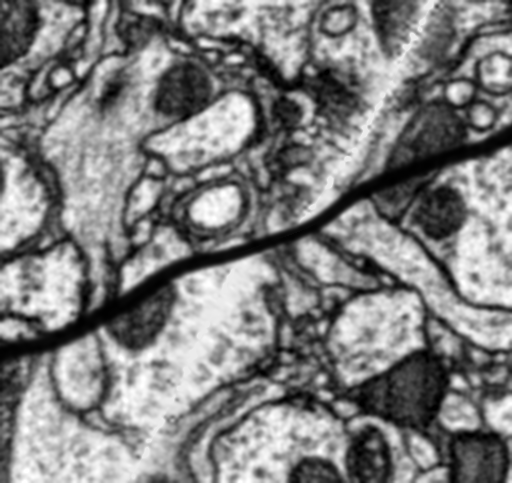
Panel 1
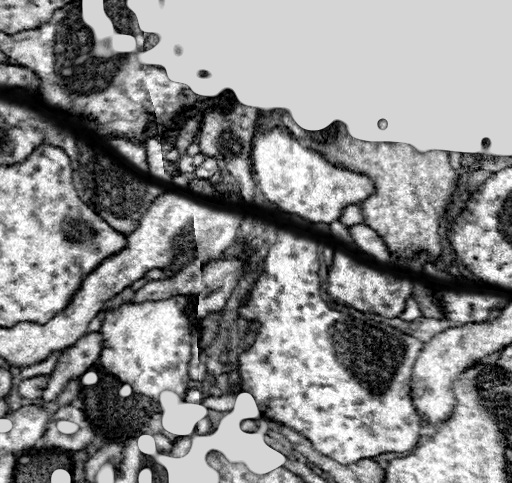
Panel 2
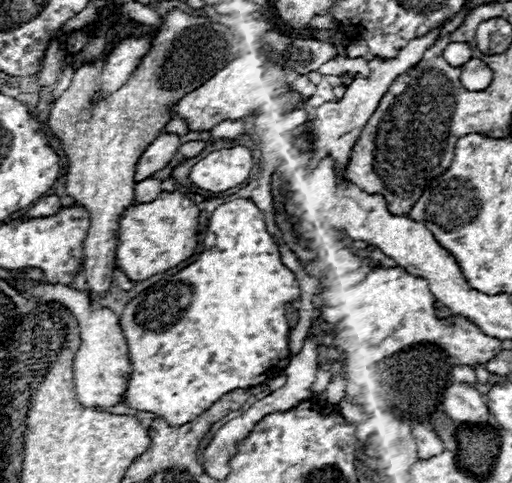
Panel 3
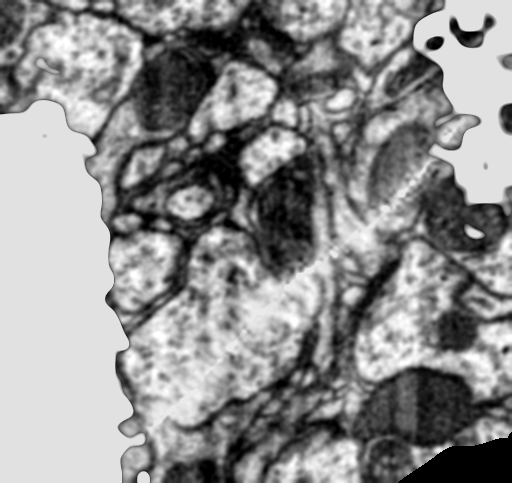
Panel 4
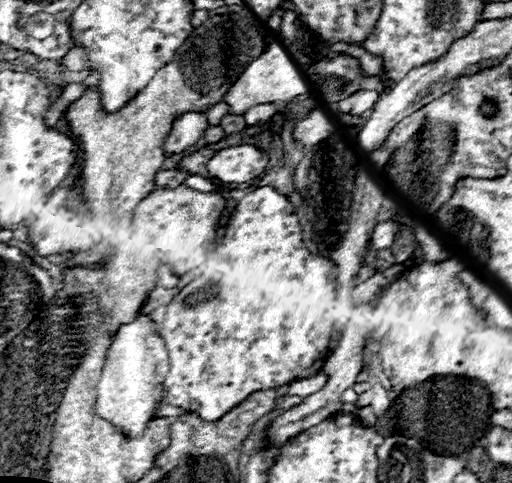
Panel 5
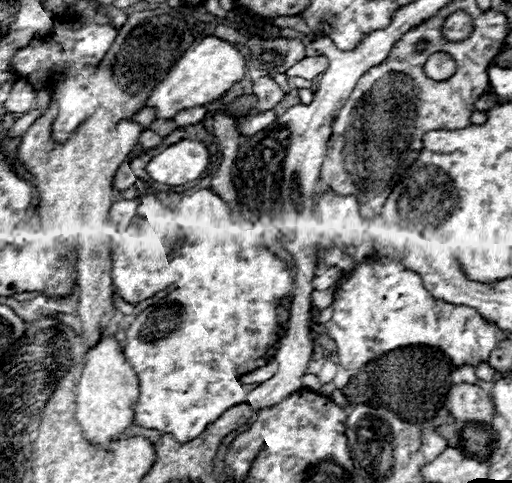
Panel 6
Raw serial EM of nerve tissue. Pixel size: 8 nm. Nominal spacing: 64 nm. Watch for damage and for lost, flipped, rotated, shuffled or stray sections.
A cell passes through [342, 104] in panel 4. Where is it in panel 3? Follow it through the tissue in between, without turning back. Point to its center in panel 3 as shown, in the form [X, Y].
[339, 66]

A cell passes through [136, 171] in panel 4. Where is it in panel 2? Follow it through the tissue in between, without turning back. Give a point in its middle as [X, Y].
[369, 244]

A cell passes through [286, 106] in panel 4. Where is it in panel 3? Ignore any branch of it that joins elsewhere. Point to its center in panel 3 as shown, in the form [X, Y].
[303, 85]

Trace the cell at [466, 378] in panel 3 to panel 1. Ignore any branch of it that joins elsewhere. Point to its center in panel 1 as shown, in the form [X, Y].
[458, 383]

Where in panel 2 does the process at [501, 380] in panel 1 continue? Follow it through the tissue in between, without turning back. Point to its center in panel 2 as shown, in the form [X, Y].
[32, 390]

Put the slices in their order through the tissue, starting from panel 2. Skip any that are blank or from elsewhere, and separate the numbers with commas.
2, 1, 3, 6, 5, 4

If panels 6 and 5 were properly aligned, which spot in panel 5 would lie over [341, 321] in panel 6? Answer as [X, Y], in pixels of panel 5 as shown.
[393, 337]

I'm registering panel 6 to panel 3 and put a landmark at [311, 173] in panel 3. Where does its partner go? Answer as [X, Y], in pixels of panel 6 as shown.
[286, 173]

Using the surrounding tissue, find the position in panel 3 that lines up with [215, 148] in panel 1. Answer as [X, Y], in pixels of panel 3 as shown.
[227, 111]

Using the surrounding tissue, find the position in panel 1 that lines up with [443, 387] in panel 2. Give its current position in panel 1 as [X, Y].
[66, 356]

